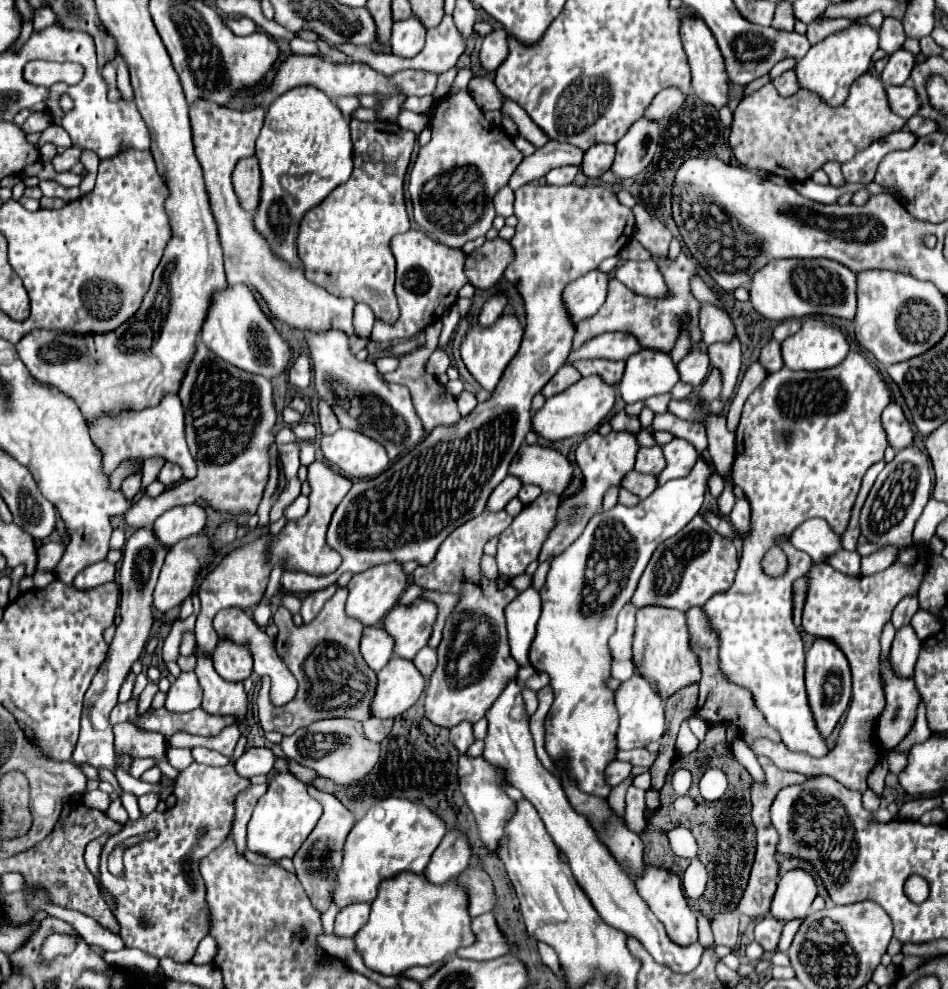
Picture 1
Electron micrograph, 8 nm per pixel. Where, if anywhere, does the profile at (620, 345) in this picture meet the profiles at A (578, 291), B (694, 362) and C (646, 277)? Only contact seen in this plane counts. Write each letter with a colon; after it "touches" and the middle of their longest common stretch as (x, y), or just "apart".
A: apart
B: apart
C: apart

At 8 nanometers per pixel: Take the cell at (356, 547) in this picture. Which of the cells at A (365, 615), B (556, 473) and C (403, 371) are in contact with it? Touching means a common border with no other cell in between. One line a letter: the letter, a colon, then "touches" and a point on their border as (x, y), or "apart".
A: touches (375, 566)
B: touches (513, 457)
C: touches (445, 425)

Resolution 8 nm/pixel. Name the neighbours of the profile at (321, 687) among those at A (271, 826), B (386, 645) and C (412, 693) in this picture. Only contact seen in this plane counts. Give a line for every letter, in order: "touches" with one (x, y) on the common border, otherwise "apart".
A: apart
B: touches (362, 654)
C: touches (375, 694)

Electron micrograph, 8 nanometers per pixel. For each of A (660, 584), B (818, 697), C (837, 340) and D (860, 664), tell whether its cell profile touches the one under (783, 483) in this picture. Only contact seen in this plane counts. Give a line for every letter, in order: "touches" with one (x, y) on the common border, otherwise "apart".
A: touches (728, 588)
B: touches (809, 701)
C: touches (818, 370)
D: touches (803, 752)

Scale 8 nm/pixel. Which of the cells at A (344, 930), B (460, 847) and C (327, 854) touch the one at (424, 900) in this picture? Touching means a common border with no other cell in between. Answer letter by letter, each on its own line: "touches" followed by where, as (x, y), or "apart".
A: touches (366, 922)
B: touches (436, 883)
C: apart

